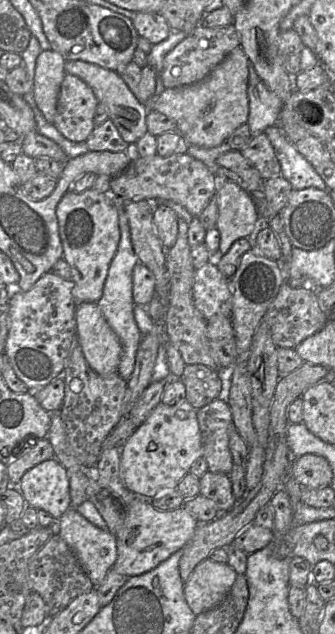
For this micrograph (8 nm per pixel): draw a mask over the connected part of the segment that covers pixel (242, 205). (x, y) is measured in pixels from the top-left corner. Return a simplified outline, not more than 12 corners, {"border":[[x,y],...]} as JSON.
{"border":[[219,180],[212,259],[263,225],[253,199],[236,183]]}

